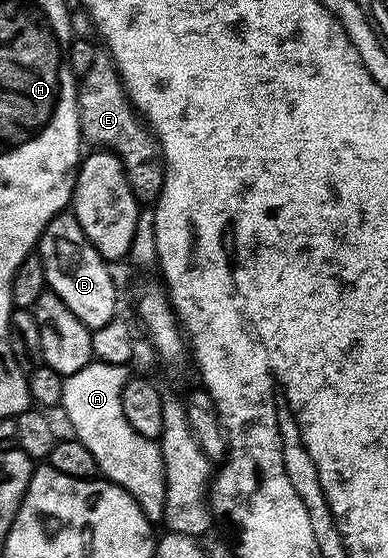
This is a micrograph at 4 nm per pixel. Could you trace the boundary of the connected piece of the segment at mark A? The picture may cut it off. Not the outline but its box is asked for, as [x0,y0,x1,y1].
[60,360,164,524]

